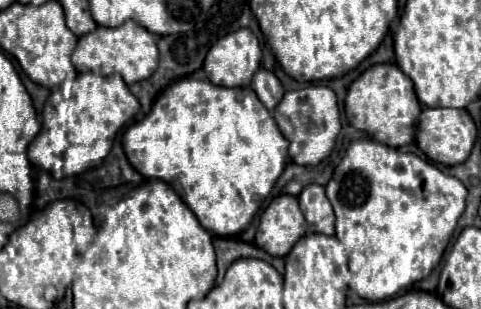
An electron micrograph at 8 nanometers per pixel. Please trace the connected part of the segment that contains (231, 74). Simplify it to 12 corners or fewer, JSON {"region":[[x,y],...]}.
{"region":[[251,29],[221,37],[203,71],[213,85],[249,87],[261,63]]}

